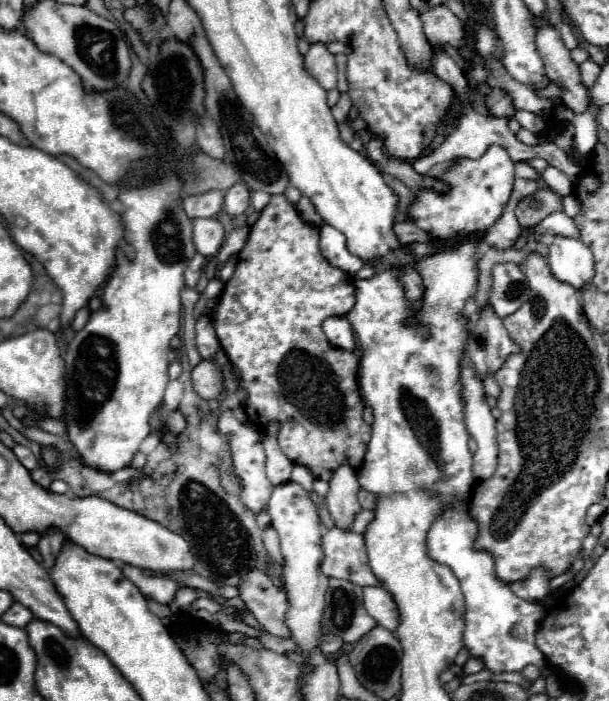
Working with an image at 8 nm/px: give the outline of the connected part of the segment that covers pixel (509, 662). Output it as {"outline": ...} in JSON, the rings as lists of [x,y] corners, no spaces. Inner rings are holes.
{"outline":[[[457,502],[447,508],[433,522],[427,534],[429,556],[439,564],[449,566],[461,582],[465,596],[465,648],[471,656],[479,656],[485,662],[485,668],[491,672],[521,672],[530,664],[543,671],[546,660],[535,646],[535,632],[545,616],[545,608],[541,604],[521,600],[505,582],[497,580],[489,552],[473,548],[475,536],[477,524],[471,520],[467,502]]]}

